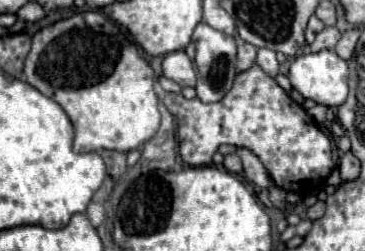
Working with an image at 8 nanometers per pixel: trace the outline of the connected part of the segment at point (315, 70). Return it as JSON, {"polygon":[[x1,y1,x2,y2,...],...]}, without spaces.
{"polygon":[[335,51,299,55,289,69,291,87,315,103,335,107,347,99,349,67]]}

